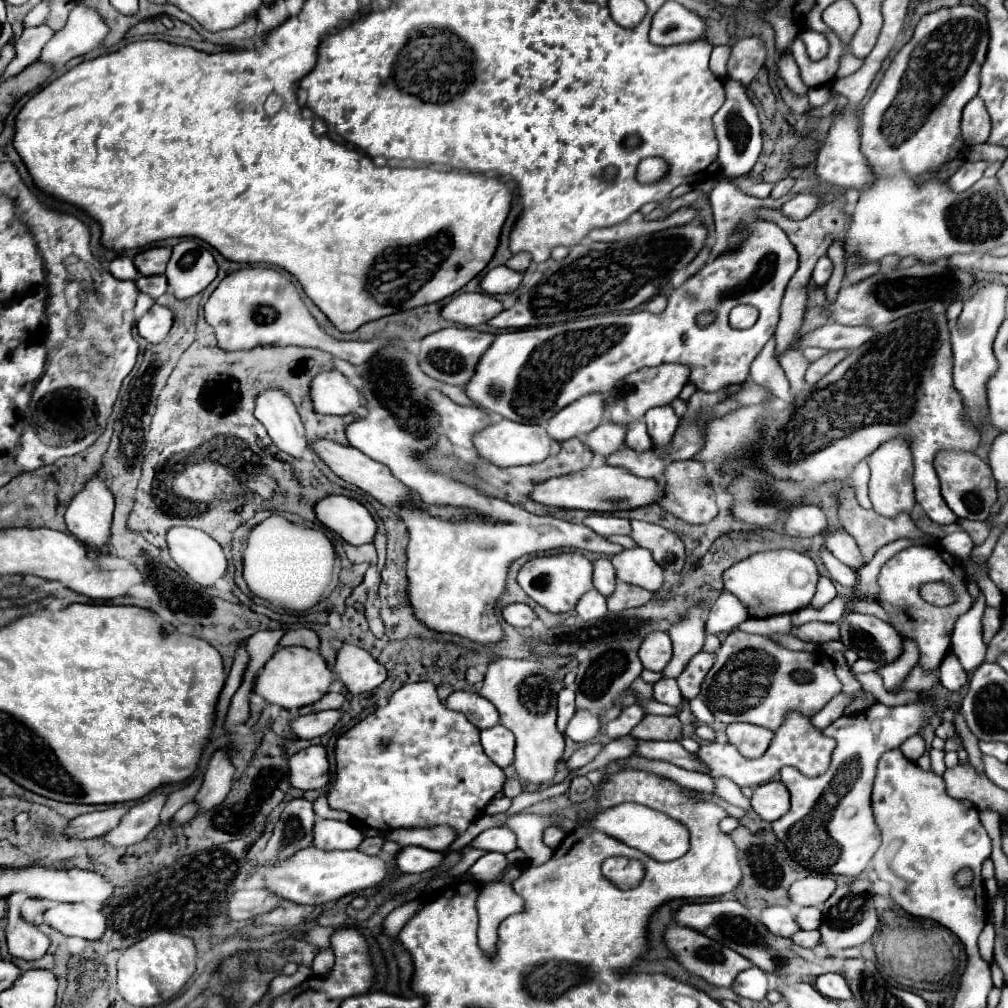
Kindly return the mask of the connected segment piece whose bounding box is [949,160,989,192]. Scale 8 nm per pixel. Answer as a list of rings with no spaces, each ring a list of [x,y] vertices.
[[[987,160],[981,162],[963,162],[961,168],[953,174],[953,178],[949,178],[949,186],[955,192],[963,192],[967,188],[971,188],[979,178],[983,178],[983,172],[987,168]]]

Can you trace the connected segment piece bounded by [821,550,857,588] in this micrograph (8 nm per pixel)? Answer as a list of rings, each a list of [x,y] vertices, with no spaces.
[[[821,550],[821,560],[831,576],[833,582],[839,582],[841,586],[847,586],[847,588],[853,588],[855,586],[855,580],[857,580],[857,574],[853,568],[841,564],[829,550]]]

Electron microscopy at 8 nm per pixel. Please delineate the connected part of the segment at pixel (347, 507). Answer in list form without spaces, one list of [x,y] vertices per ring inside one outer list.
[[[327,496],[315,506],[317,518],[333,532],[337,532],[347,544],[363,546],[373,542],[377,522],[369,510],[347,496]]]

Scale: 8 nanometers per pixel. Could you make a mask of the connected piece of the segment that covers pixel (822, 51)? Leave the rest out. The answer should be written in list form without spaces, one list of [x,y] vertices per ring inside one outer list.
[[[807,30],[807,32],[801,32],[801,38],[805,42],[805,48],[811,60],[821,60],[829,52],[829,42],[821,32]]]

